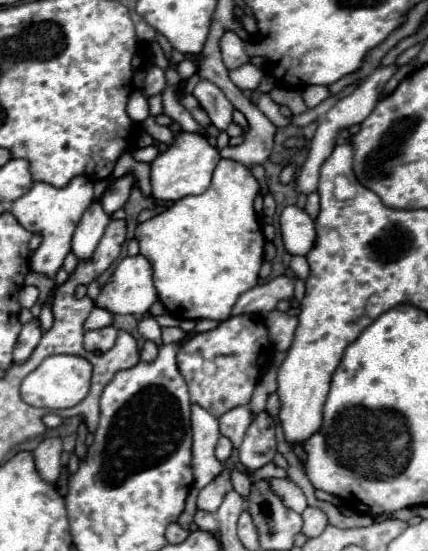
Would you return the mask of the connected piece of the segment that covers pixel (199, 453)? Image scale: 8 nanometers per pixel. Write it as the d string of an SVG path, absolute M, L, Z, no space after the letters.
M192 405L192 435L193 488L199 490L199 487L208 485L224 469L224 465L214 455L214 447L220 437L218 419L214 419L200 405Z

